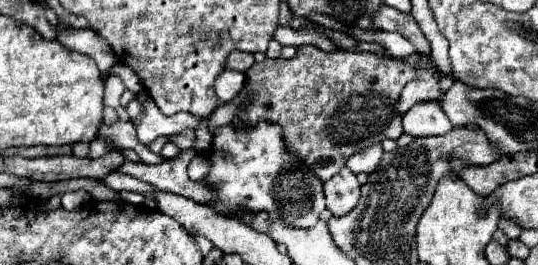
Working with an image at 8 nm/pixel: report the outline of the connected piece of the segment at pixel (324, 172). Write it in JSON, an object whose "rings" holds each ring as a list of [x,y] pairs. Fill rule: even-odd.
{"rings":[[[300,46],[296,56],[292,60],[284,58],[266,58],[264,62],[256,62],[246,72],[244,90],[230,102],[216,108],[216,112],[208,118],[208,128],[214,132],[214,128],[222,124],[230,124],[234,116],[242,118],[242,122],[256,124],[260,118],[270,120],[274,124],[280,124],[286,136],[286,144],[296,156],[306,160],[308,168],[322,178],[324,182],[336,176],[342,168],[346,158],[350,158],[354,152],[368,148],[370,144],[378,144],[386,138],[398,140],[402,134],[402,122],[396,112],[398,96],[410,80],[414,80],[416,72],[406,62],[384,60],[378,58],[372,52],[334,52],[326,54],[314,46]]]}

